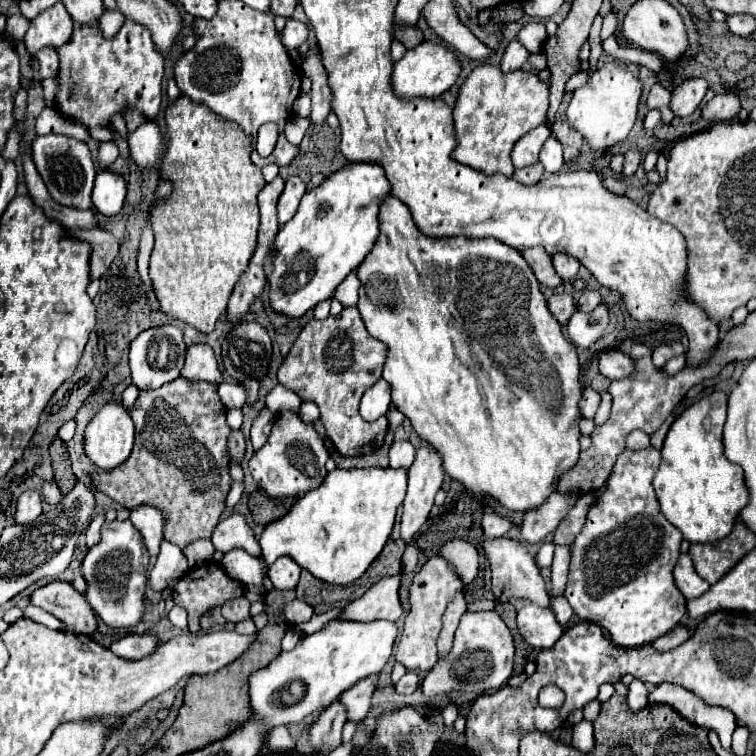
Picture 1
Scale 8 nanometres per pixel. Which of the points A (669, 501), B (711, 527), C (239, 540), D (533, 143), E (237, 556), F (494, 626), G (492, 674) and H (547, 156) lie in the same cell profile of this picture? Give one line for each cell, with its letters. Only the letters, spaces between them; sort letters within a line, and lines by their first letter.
A B
C
D
E
F G
H

